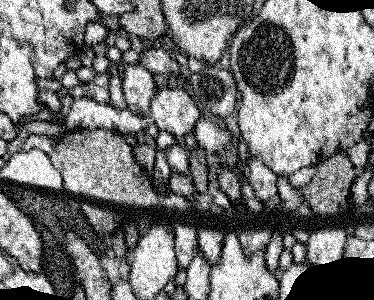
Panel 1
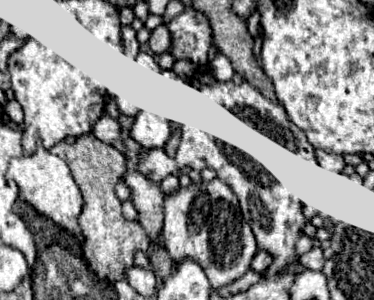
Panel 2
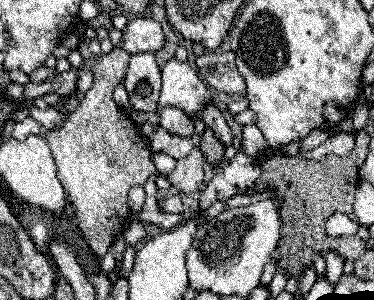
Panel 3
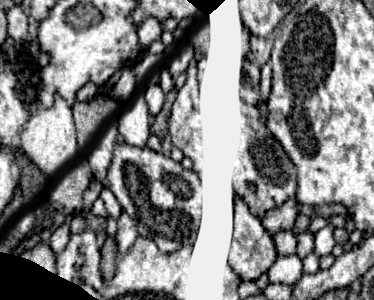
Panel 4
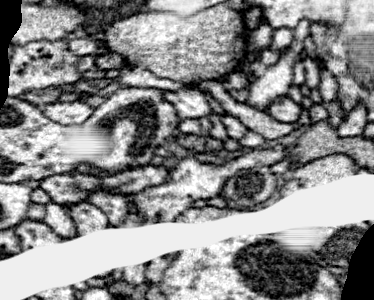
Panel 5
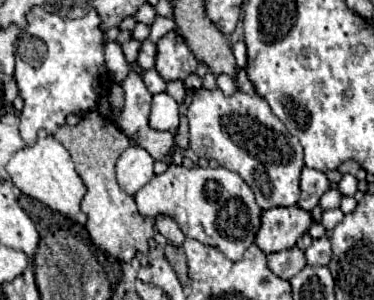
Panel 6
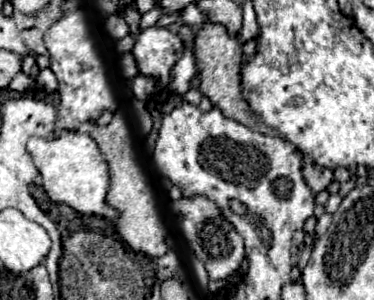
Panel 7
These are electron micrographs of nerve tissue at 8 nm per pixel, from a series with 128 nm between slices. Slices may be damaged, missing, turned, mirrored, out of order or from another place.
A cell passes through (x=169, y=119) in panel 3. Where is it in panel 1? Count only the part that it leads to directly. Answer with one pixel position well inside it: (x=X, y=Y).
(x=179, y=159)

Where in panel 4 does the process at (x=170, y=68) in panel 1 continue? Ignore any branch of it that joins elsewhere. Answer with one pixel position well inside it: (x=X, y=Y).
(x=258, y=169)

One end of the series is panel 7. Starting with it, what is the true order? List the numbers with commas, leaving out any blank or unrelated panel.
7, 2, 6, 4, 5, 1, 3

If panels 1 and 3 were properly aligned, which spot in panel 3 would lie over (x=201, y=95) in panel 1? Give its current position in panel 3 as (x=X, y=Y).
(x=201, y=79)

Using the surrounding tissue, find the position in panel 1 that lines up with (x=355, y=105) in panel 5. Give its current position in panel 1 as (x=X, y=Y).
(x=110, y=8)

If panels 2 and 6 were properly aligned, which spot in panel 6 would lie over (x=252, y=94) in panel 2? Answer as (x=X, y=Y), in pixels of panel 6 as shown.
(x=246, y=104)

